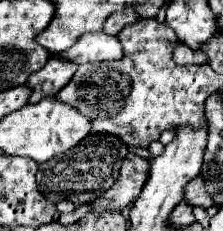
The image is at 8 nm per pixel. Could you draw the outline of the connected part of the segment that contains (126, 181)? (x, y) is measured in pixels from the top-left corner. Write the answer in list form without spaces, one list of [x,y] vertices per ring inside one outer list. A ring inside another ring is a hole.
[[[128,154],[122,162],[118,182],[110,190],[106,190],[100,198],[96,198],[94,210],[96,212],[120,210],[120,208],[132,204],[148,178],[148,166],[150,166],[150,162],[146,158]]]

